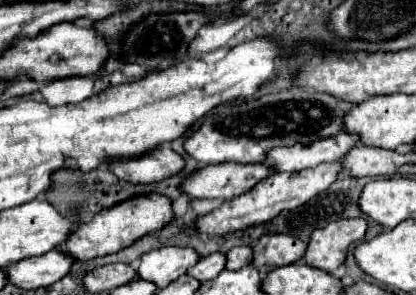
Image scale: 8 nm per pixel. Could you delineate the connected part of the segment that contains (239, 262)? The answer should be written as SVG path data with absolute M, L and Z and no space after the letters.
M236 246L226 252L226 270L240 270L252 262L252 248L250 246Z

